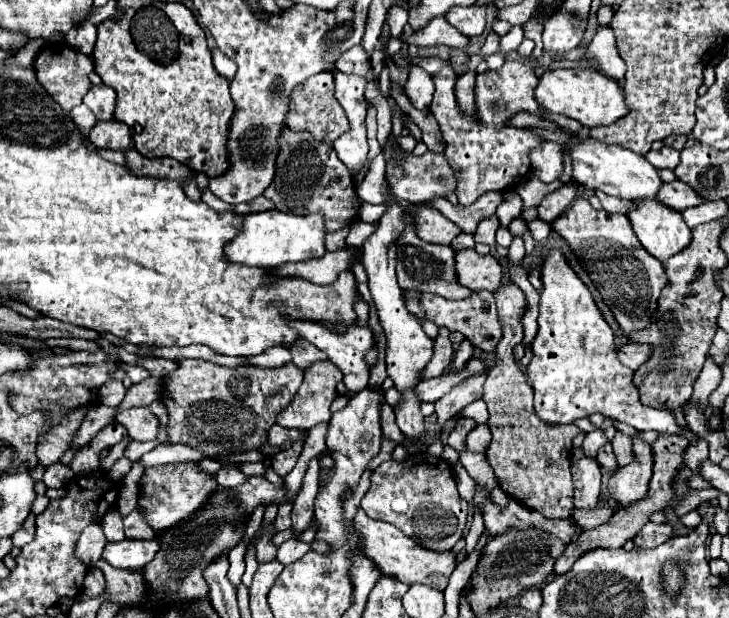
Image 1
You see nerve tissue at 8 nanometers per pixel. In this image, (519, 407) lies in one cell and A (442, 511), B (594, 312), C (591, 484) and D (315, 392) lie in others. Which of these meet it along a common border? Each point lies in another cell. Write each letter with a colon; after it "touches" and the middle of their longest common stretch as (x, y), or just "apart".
A: apart
B: touches (535, 410)
C: touches (573, 486)
D: apart

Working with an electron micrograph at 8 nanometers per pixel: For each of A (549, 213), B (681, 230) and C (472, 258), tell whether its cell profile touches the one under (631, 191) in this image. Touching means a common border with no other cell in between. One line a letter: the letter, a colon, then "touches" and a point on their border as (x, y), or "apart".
A: touches (576, 180)
B: touches (645, 198)
C: apart

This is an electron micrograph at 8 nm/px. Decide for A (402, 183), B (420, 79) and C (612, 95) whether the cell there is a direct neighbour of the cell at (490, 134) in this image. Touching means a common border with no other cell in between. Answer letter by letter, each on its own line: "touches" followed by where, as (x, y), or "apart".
A: touches (452, 168)
B: touches (433, 92)
C: touches (535, 96)

